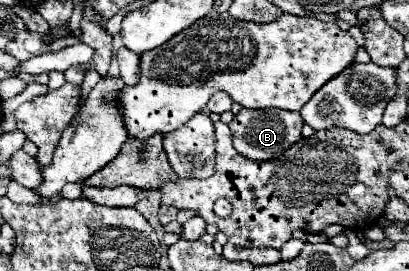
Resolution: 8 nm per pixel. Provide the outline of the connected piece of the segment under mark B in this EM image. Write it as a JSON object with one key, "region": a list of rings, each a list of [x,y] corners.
{"region":[[[241,108],[241,112],[233,118],[229,128],[233,134],[233,146],[241,156],[255,162],[265,162],[265,160],[275,160],[283,156],[283,152],[289,150],[301,138],[303,120],[298,111],[277,108],[265,108],[265,110]]]}

